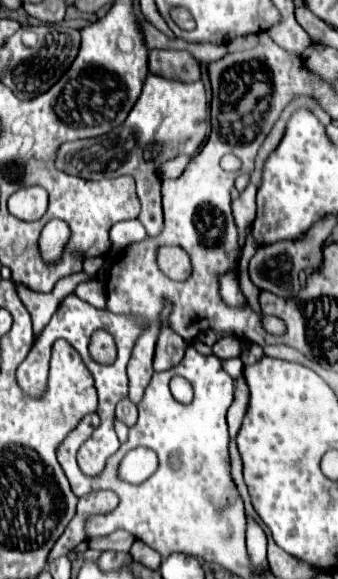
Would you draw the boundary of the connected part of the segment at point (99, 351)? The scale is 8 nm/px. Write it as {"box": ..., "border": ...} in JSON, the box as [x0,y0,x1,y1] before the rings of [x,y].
{"box":[90,329,116,365],"border":[[[98,329],[92,337],[90,337],[90,355],[96,363],[102,363],[102,365],[110,365],[116,361],[116,345],[114,345],[114,339],[112,335],[108,335],[108,331],[104,329]]]}

